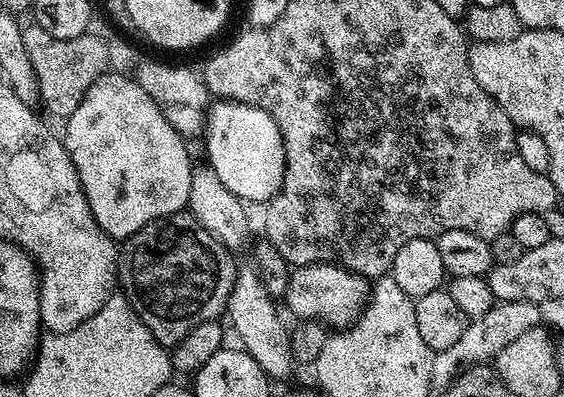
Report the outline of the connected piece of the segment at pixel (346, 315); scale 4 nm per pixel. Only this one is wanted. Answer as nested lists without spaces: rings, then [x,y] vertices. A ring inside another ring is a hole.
[[[315,262],[309,266],[297,266],[289,273],[282,301],[300,320],[311,320],[328,328],[347,328],[364,313],[369,297],[369,279],[330,262]]]

